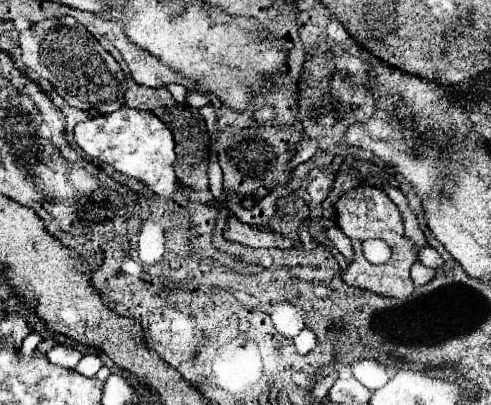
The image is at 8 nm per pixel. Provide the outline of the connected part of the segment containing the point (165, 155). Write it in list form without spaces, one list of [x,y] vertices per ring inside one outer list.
[[[123,106],[111,114],[97,116],[77,124],[75,140],[89,158],[103,160],[111,164],[117,172],[145,182],[157,196],[171,198],[175,194],[175,142],[171,130],[155,114]]]

